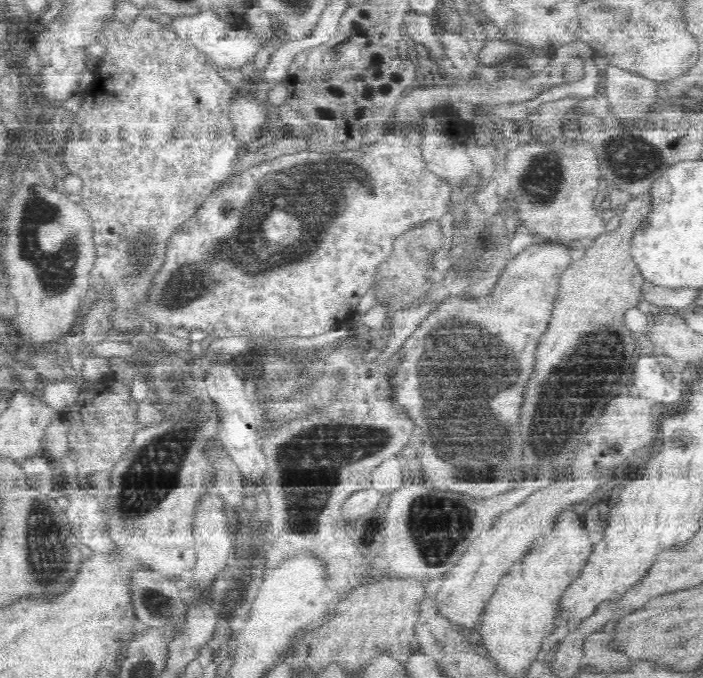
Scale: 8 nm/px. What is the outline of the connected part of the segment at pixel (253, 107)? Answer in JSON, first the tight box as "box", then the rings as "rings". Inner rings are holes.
{"box":[230,98,271,144],"rings":[[[240,98],[230,106],[230,122],[234,124],[236,138],[242,140],[242,144],[254,141],[262,134],[262,128],[271,122],[268,118],[268,108],[270,104],[264,104],[256,98]]]}

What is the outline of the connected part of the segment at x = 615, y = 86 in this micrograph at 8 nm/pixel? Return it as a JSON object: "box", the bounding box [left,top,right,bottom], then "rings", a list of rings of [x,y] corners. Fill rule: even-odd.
{"box":[602,70,656,120],"rings":[[[626,70],[614,72],[614,80],[602,80],[602,89],[611,104],[612,112],[626,120],[640,118],[656,100],[654,82],[638,78]]]}

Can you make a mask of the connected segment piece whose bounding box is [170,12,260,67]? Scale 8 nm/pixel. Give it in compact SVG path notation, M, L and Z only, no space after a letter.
M206 12L206 14L194 14L194 16L176 16L172 20L172 26L174 28L174 34L180 38L180 40L188 40L192 46L204 50L206 54L212 56L212 61L220 66L224 66L224 62L236 62L236 65L242 65L242 62L247 65L254 58L254 54L260 49L260 43L258 40L254 40L244 26L244 30L228 30L228 26L218 20L214 14Z

